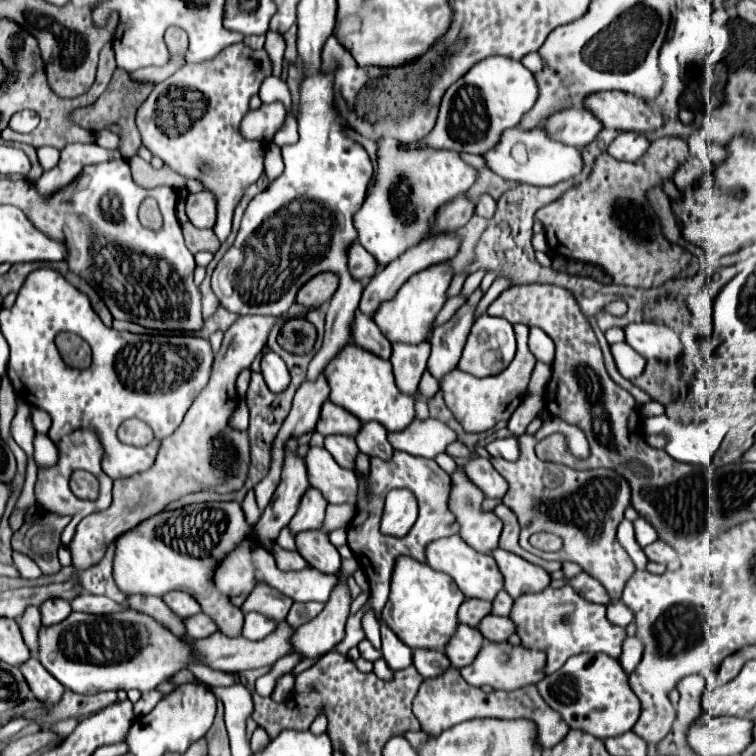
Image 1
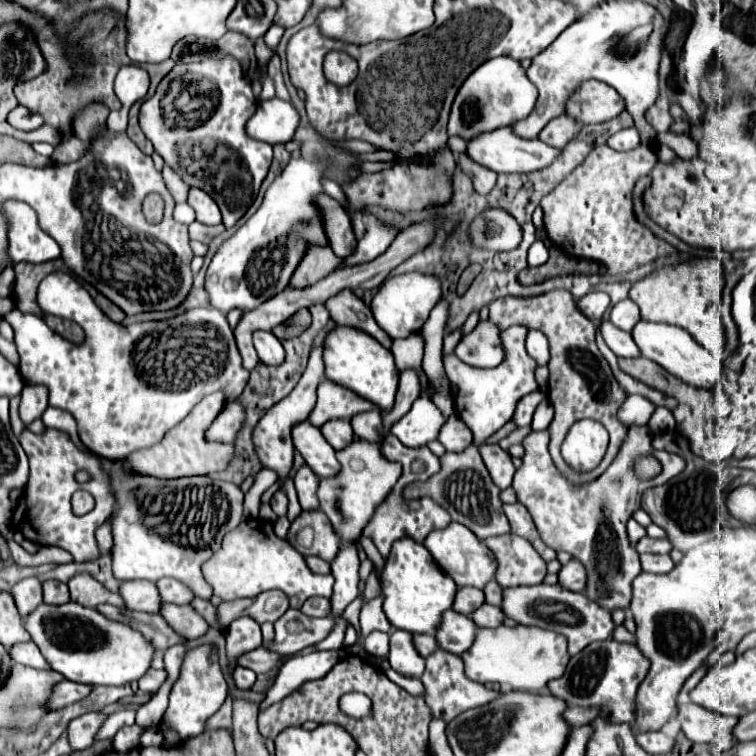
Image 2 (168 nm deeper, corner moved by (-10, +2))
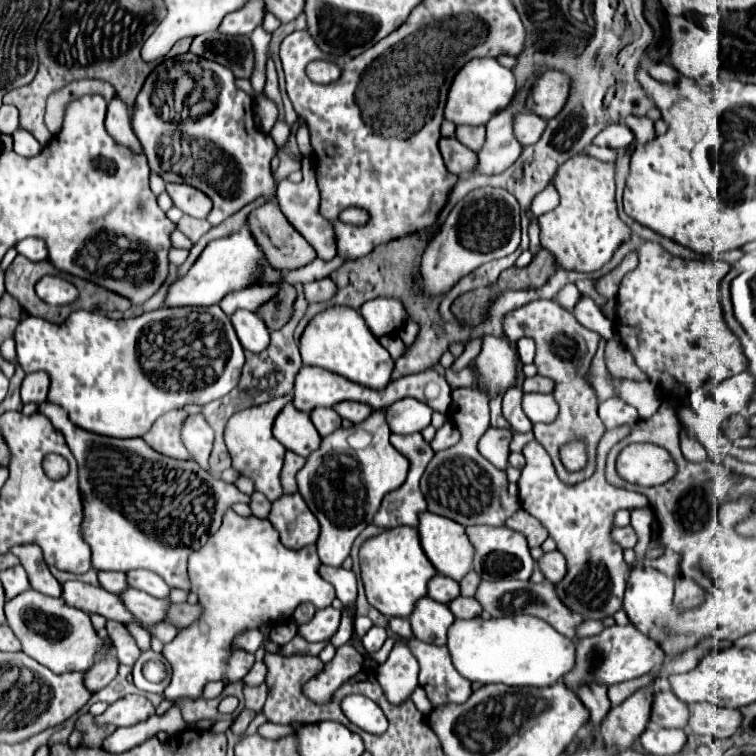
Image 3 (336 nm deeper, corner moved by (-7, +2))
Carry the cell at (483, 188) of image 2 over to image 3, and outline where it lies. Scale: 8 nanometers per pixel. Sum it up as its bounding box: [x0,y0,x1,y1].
[440,138,478,176]

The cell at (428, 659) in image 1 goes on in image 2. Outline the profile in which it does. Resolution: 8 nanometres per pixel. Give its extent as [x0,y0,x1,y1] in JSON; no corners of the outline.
[413,634,437,658]

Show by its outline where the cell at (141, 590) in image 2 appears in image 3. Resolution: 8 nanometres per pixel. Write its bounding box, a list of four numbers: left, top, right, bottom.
[98,572,128,594]

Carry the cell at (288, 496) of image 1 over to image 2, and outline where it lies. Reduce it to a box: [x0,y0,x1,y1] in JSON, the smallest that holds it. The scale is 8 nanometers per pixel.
[271,492,287,516]

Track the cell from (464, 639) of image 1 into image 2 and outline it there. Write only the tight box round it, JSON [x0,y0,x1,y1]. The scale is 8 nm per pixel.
[435,610,475,654]

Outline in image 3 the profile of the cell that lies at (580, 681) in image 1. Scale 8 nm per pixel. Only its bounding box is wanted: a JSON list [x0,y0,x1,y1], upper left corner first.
[562,624,664,692]

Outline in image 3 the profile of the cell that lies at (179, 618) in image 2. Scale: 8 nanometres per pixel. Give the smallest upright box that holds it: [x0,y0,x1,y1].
[120,588,170,624]

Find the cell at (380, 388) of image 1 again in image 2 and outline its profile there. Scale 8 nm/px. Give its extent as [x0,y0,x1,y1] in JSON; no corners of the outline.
[323,326,399,410]

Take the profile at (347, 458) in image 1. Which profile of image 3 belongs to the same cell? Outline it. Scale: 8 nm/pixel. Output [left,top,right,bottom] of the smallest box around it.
[310,408,342,438]

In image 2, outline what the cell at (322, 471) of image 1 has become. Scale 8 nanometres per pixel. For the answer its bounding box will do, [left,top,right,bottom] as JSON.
[291,422,339,476]

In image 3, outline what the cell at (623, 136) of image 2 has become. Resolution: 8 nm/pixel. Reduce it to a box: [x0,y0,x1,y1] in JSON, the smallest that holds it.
[594,124,634,148]

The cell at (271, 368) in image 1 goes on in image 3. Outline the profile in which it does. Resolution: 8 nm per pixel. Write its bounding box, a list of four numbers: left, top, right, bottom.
[232,310,270,352]

